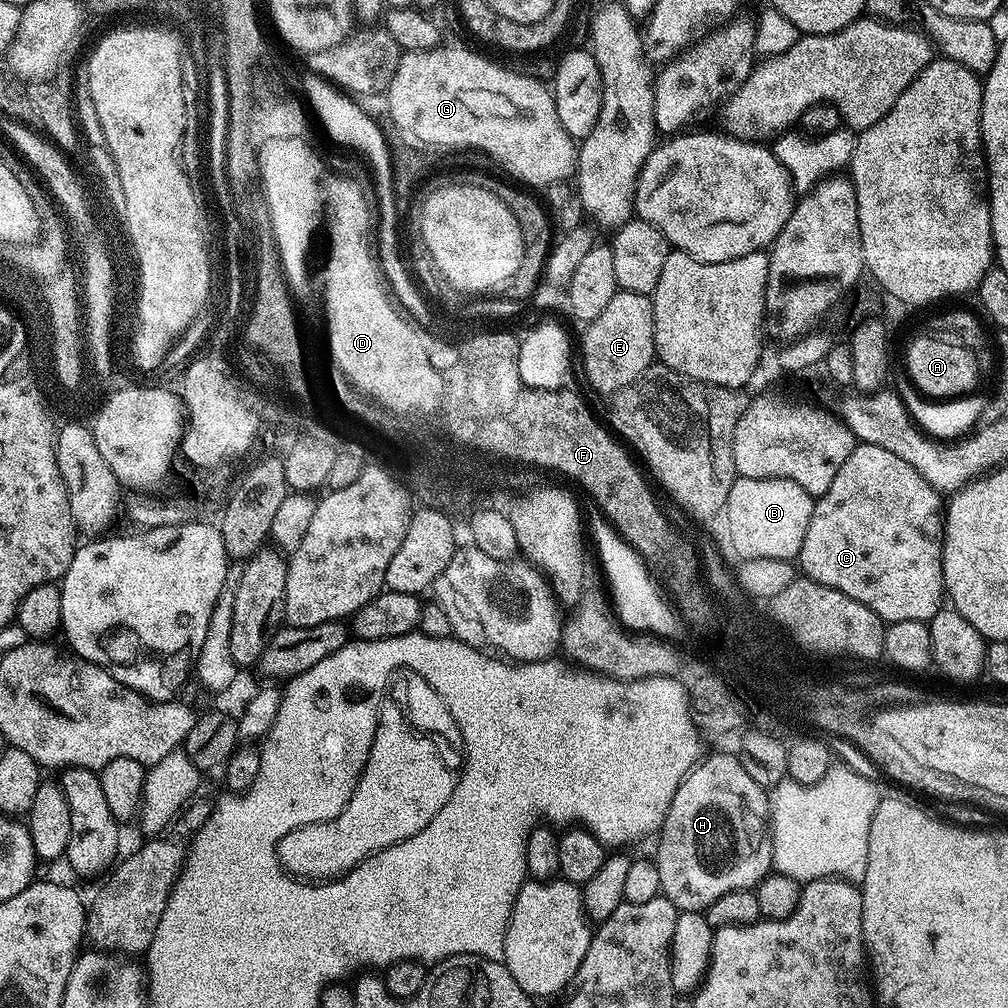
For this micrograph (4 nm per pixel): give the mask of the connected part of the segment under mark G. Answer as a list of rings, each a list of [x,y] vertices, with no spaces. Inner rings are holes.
[[[441,46],[439,48],[431,48],[425,52],[419,50],[405,51],[394,80],[387,90],[386,100],[388,100],[387,115],[393,116],[404,128],[413,129],[416,139],[421,145],[431,146],[436,150],[440,150],[440,148],[477,148],[478,151],[485,152],[490,159],[497,160],[509,172],[507,175],[521,185],[532,186],[528,184],[541,184],[541,186],[547,186],[556,181],[567,181],[575,173],[578,144],[570,134],[566,134],[566,130],[562,130],[562,126],[558,122],[556,99],[552,97],[551,87],[545,81],[543,84],[542,81],[535,80],[532,76],[523,76],[520,72],[511,72],[510,69],[503,68],[502,65],[495,64],[494,61],[487,60],[486,57],[479,56],[478,53],[471,52],[468,48],[447,48],[447,46]]]

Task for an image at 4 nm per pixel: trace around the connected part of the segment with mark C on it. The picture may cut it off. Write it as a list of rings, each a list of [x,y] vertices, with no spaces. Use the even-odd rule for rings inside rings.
[[[857,443],[856,449],[846,460],[846,466],[842,466],[842,470],[838,472],[838,478],[834,478],[834,482],[830,484],[830,490],[813,503],[810,526],[798,557],[798,568],[807,579],[818,582],[822,586],[830,586],[834,590],[846,594],[846,598],[854,598],[854,602],[874,610],[874,614],[878,614],[880,619],[888,624],[906,622],[907,620],[923,620],[925,622],[932,620],[934,614],[938,614],[938,610],[945,607],[946,604],[944,590],[944,512],[942,511],[941,493],[935,492],[930,486],[930,482],[926,482],[926,478],[922,478],[922,474],[918,474],[918,470],[914,470],[914,466],[902,462],[902,458],[898,458],[898,454],[890,454],[890,450],[882,450],[882,446]]]

